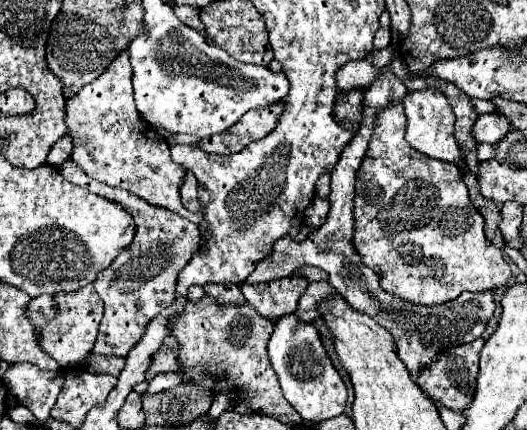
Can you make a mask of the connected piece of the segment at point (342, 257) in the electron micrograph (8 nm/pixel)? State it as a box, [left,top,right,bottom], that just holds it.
[247,67,495,377]

